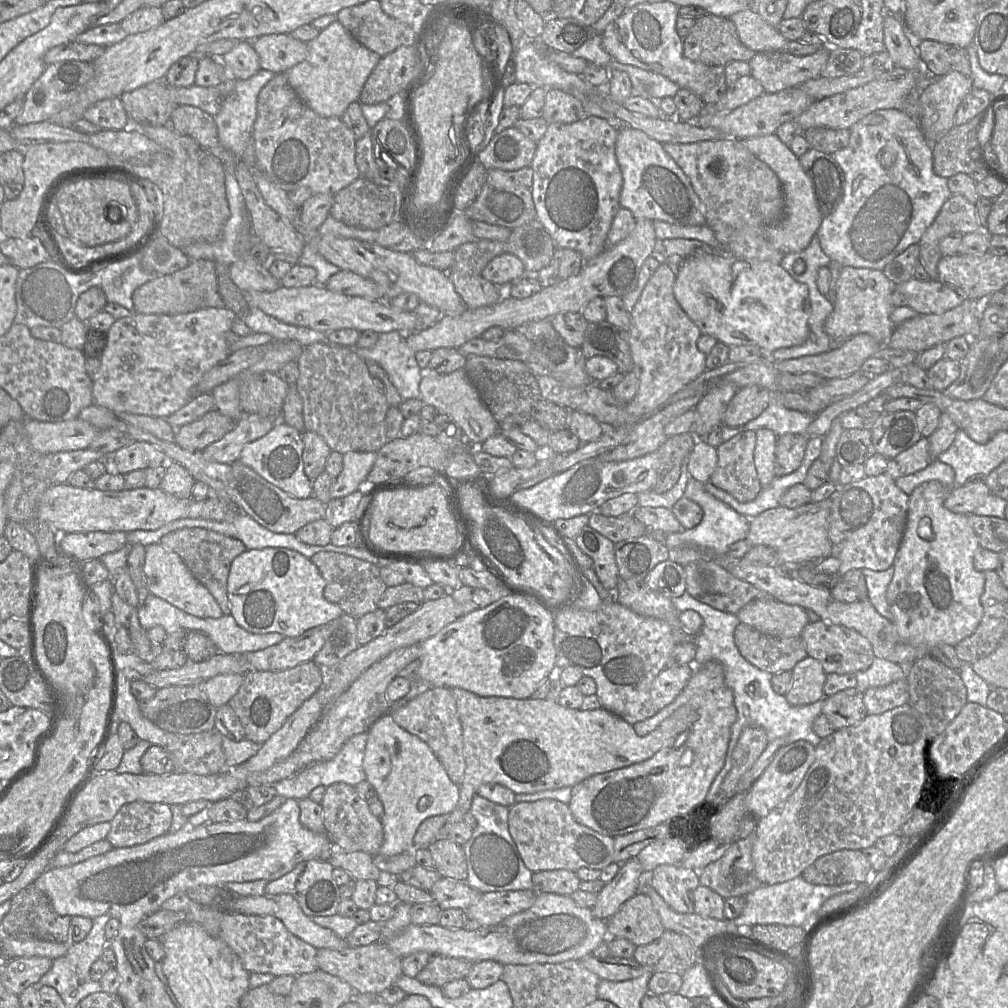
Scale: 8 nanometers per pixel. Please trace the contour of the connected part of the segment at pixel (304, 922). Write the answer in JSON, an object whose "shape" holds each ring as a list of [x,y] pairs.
{"shape":[[[280,894],[274,898],[278,918],[290,933],[316,949],[345,949],[346,939],[338,937],[331,929],[319,926],[312,917],[306,915],[295,898],[289,894]]]}

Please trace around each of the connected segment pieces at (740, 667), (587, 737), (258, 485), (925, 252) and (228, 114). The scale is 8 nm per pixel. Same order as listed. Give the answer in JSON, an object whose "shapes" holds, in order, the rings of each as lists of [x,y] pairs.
{"shapes":[[[[687,591],[681,596],[672,596],[671,601],[679,612],[694,610],[703,619],[702,628],[694,639],[696,645],[694,666],[701,666],[709,661],[719,662],[724,669],[725,684],[733,692],[737,719],[731,727],[731,736],[726,756],[732,756],[740,734],[747,726],[762,727],[766,731],[768,742],[780,738],[786,743],[805,740],[814,747],[820,743],[821,738],[813,731],[812,725],[815,718],[822,713],[824,699],[803,706],[793,706],[784,695],[776,693],[771,685],[772,674],[760,670],[748,662],[735,645],[734,631],[740,623],[735,614],[721,611],[701,602]]],[[[459,687],[452,688],[451,692],[462,725],[466,769],[463,782],[459,786],[458,804],[451,813],[447,814],[448,820],[439,831],[438,840],[448,838],[452,826],[463,820],[464,815],[471,809],[473,797],[483,784],[500,784],[515,794],[573,787],[595,774],[645,761],[662,747],[674,747],[673,738],[689,730],[699,718],[699,712],[695,708],[682,706],[664,719],[655,730],[645,736],[638,736],[633,725],[603,707],[593,710],[569,709],[547,699],[482,697]]],[[[240,460],[231,464],[228,496],[229,501],[240,512],[244,512],[261,526],[274,533],[295,535],[306,524],[325,519],[325,505],[316,497],[313,495],[305,499],[292,497],[277,486],[266,481]]],[[[952,194],[941,207],[933,223],[925,230],[918,244],[919,260],[930,279],[938,279],[938,262],[942,257],[939,243],[945,236],[953,232],[967,234],[981,229],[975,204],[962,195]]],[[[260,68],[254,76],[246,80],[237,80],[233,93],[223,99],[220,112],[214,116],[221,144],[241,160],[246,147],[252,142],[254,123],[257,118],[258,95],[274,76],[275,73]]]]}

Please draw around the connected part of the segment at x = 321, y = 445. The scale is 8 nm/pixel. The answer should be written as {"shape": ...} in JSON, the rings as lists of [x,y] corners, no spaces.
{"shape":[[[305,430],[301,433],[301,437],[304,443],[304,472],[312,482],[325,471],[326,461],[332,450],[325,440],[315,432]]]}

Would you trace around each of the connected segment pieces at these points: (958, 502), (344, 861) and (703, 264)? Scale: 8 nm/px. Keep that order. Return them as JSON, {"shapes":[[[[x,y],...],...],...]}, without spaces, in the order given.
{"shapes":[[[[983,479],[973,480],[954,488],[944,501],[944,506],[954,513],[968,515],[991,494]]],[[[334,850],[334,853],[330,856],[328,861],[334,868],[339,867],[346,870],[356,881],[377,881],[381,871],[375,866],[373,858],[374,856],[362,851],[344,852]]],[[[698,252],[697,254],[692,254],[680,260],[680,263],[676,269],[674,294],[681,307],[690,319],[699,327],[703,334],[711,335],[718,341],[728,346],[754,344],[761,348],[764,355],[769,355],[779,348],[801,345],[809,336],[808,320],[811,315],[811,304],[808,287],[806,284],[796,281],[780,264],[773,264],[765,261],[746,260],[738,258],[730,253],[720,254],[715,252]]]]}

